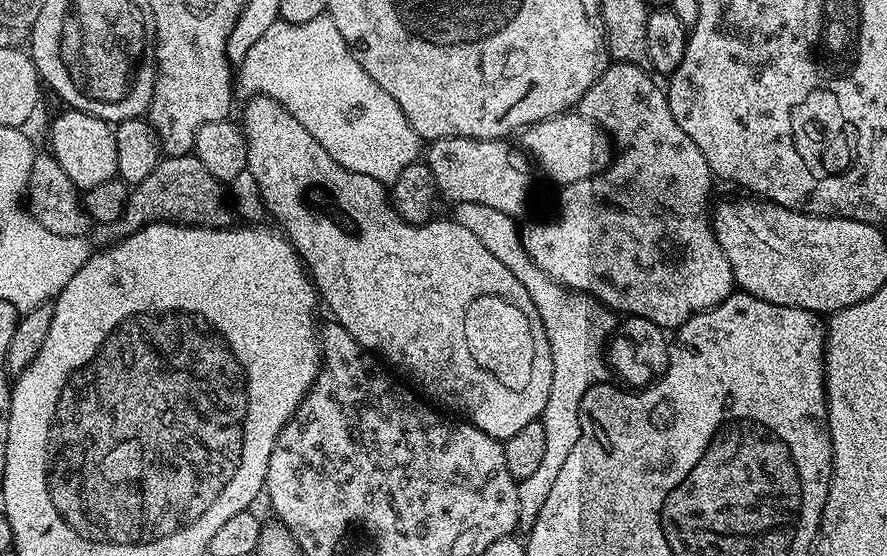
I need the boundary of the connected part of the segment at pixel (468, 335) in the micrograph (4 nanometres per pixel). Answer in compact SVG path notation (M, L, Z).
M256 95L245 104L248 105L244 108L242 127L248 143L246 171L254 178L254 182L258 182L260 197L264 200L267 215L269 217L272 215L277 220L275 223L278 225L279 231L288 237L288 241L293 244L296 253L304 261L308 275L311 276L317 293L322 297L323 307L325 304L332 311L331 319L335 323L341 324L363 348L367 348L369 352L383 358L393 369L396 367L397 373L405 372L413 380L411 383L429 401L435 402L437 405L445 404L445 406L440 405L445 409L453 408L453 410L448 410L462 414L463 419L478 426L478 430L490 434L490 438L501 442L506 441L510 438L510 434L518 434L518 430L522 430L522 426L526 426L526 422L540 419L546 406L546 398L550 398L550 382L554 378L554 362L552 361L550 342L546 338L546 330L542 326L542 318L538 314L530 294L526 294L526 286L522 286L522 282L518 282L518 278L514 278L514 274L510 274L510 270L506 270L506 266L502 266L502 262L498 262L498 258L494 258L494 254L490 254L490 250L486 250L486 246L482 246L482 242L478 242L478 238L474 238L474 234L470 234L470 230L466 230L466 226L459 219L439 220L439 218L433 218L427 224L407 224L392 209L390 192L385 185L379 184L377 180L367 177L366 174L354 173L345 166L340 166L322 148L318 139L314 138L314 135L310 134L310 131L306 130L305 126L302 126L302 123L298 122L298 119L294 118L293 114L284 109L274 98Z

